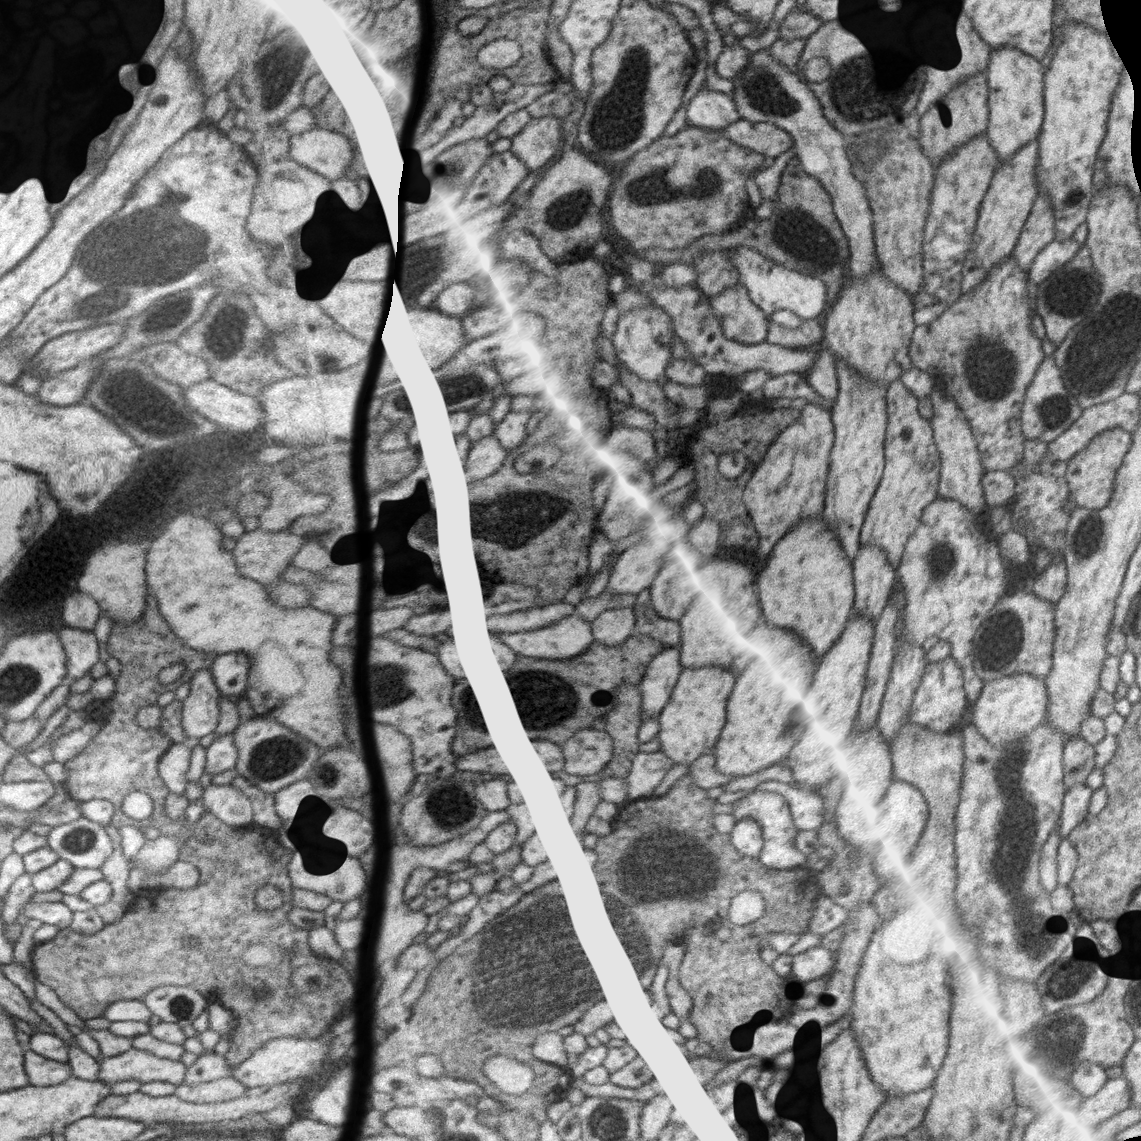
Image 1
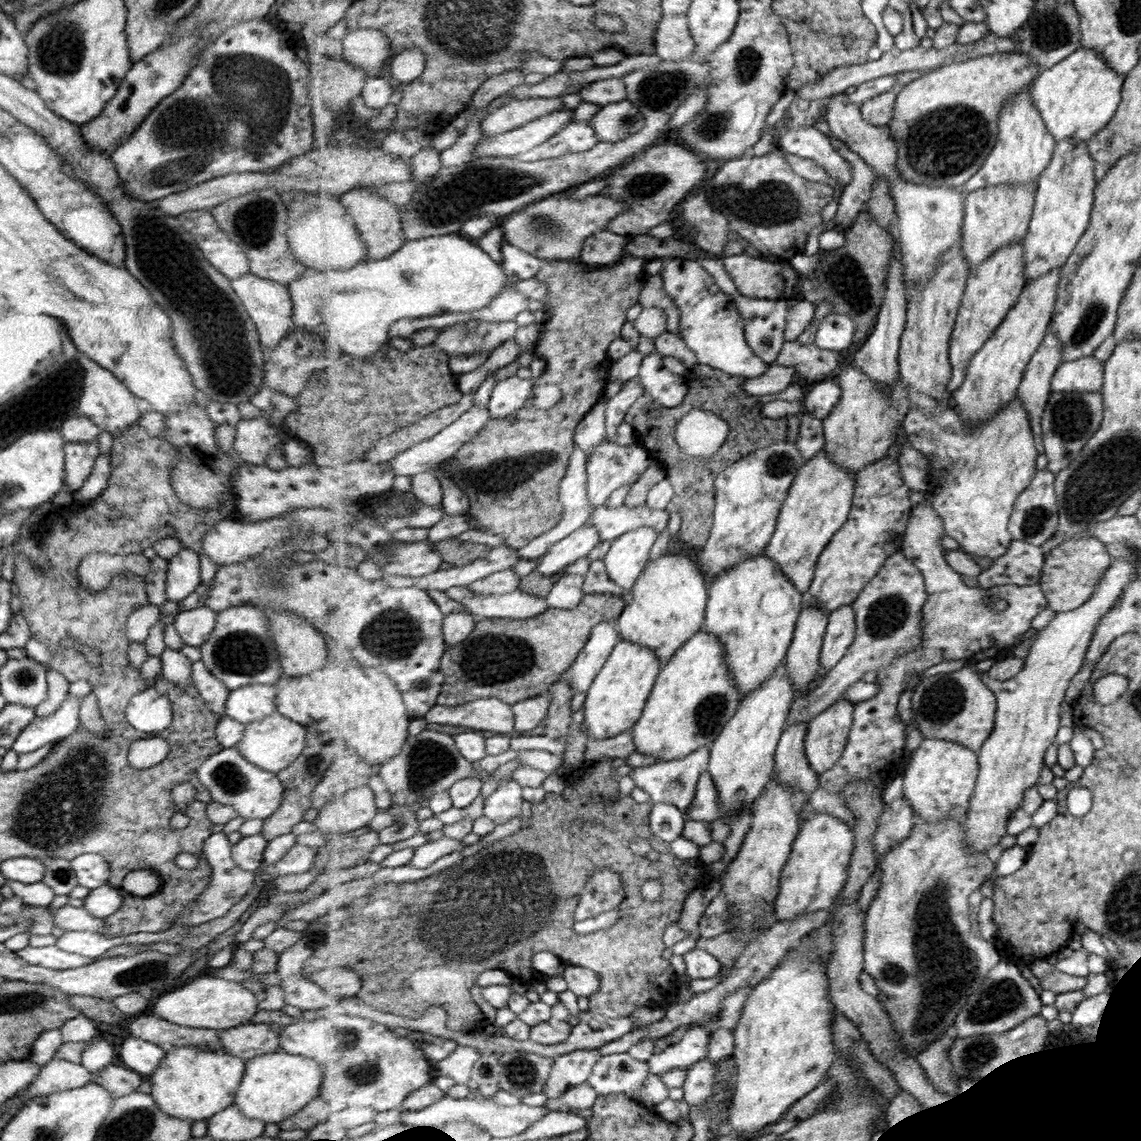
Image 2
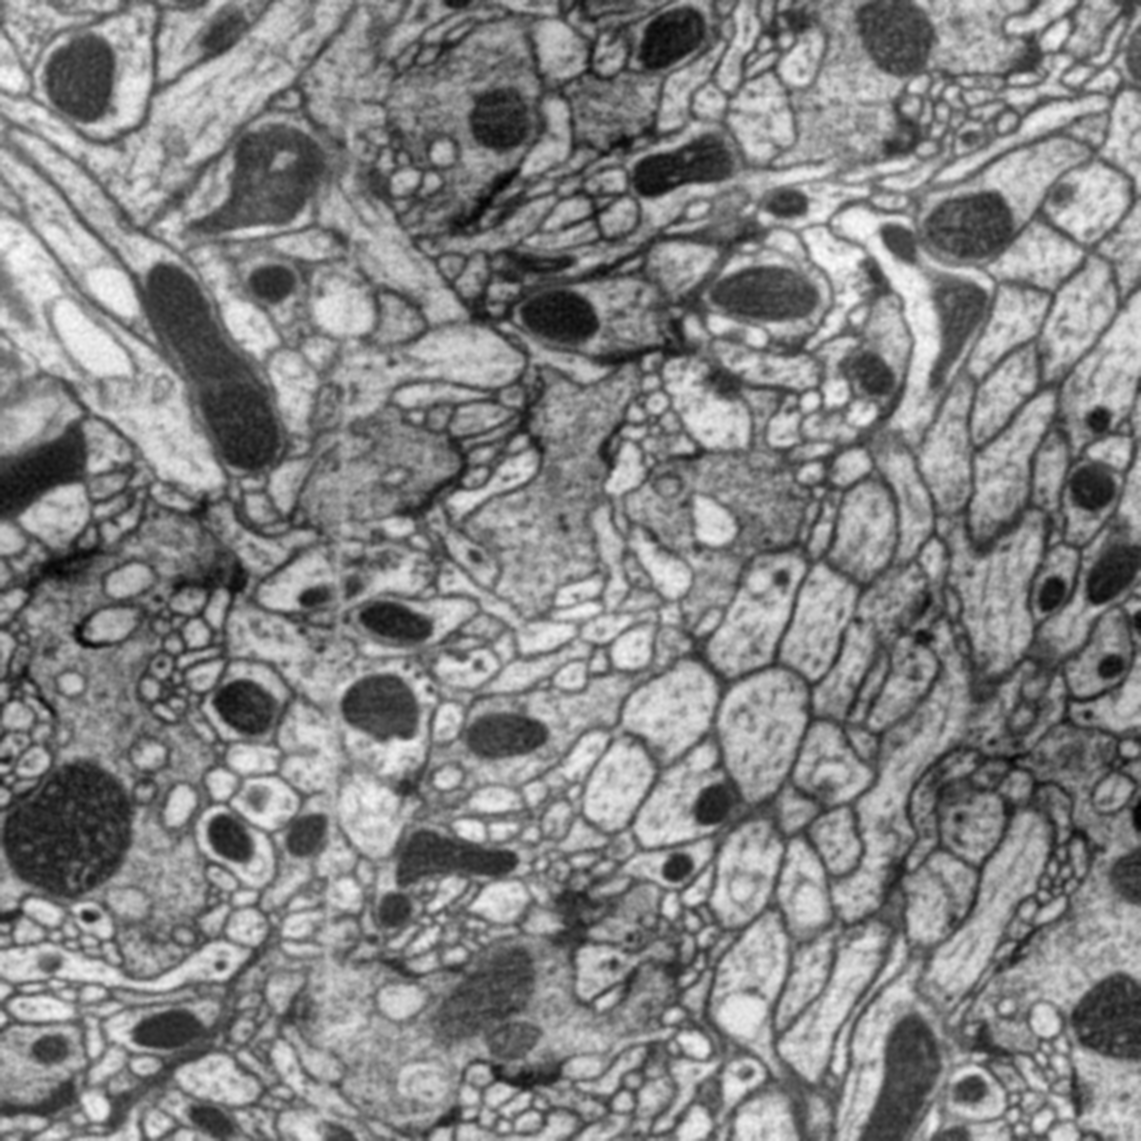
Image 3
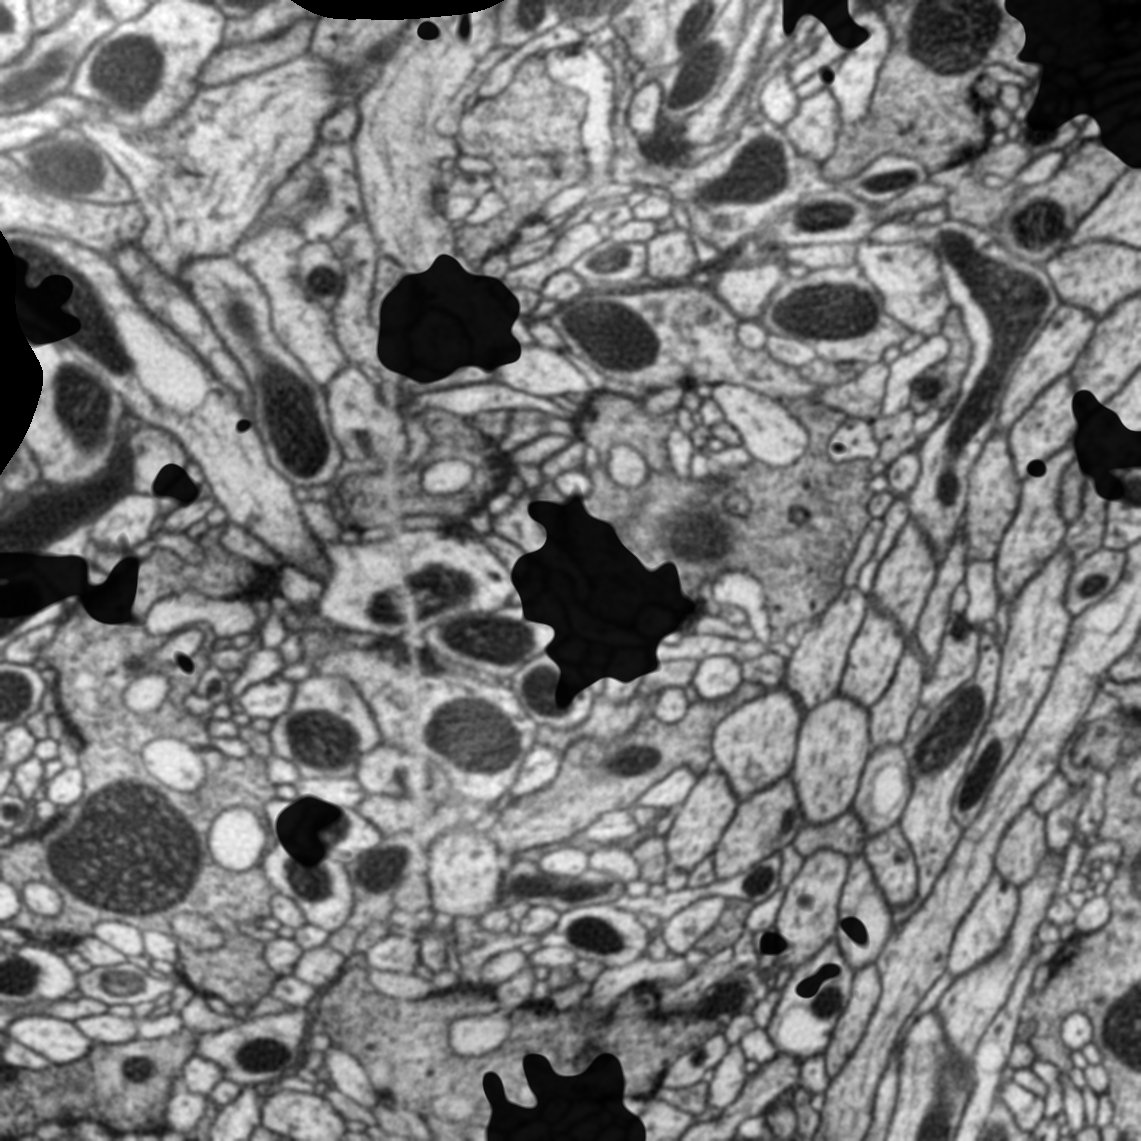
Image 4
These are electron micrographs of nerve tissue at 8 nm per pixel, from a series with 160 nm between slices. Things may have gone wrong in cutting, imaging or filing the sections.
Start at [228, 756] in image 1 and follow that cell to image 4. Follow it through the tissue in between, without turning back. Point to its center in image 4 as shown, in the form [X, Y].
[268, 699]

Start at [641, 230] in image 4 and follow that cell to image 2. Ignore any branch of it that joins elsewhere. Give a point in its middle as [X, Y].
[507, 146]

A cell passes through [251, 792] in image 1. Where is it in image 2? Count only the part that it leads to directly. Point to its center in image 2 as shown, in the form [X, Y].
[214, 693]

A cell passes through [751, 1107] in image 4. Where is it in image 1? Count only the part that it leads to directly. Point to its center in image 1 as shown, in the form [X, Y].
[657, 1113]

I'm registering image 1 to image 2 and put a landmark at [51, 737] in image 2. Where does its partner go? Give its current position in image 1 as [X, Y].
[119, 883]

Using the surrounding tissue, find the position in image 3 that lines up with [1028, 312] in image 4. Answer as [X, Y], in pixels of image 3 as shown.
[973, 307]

